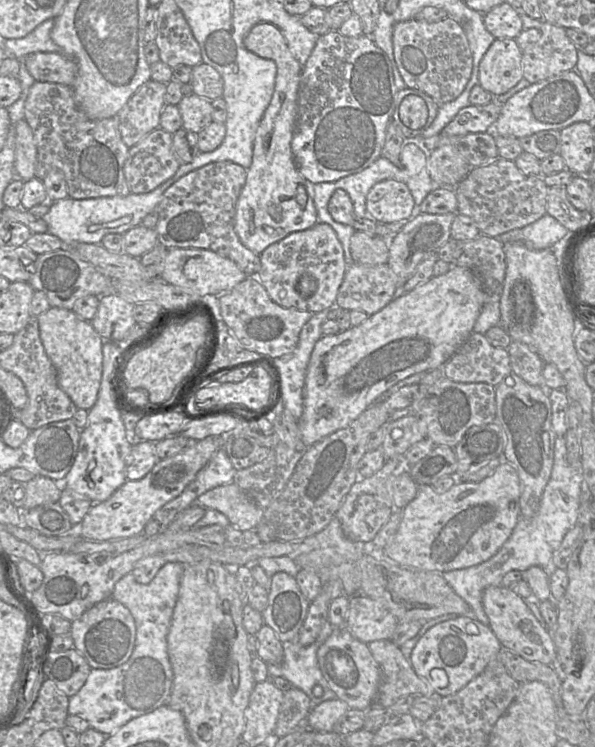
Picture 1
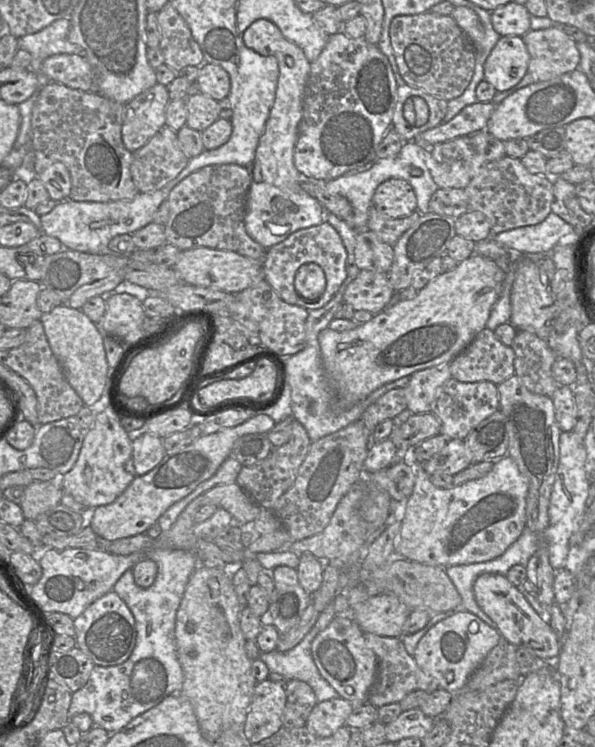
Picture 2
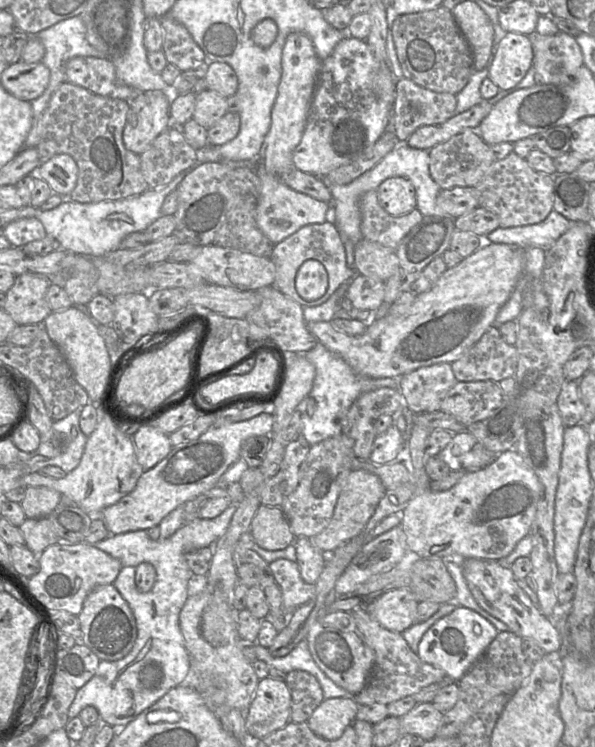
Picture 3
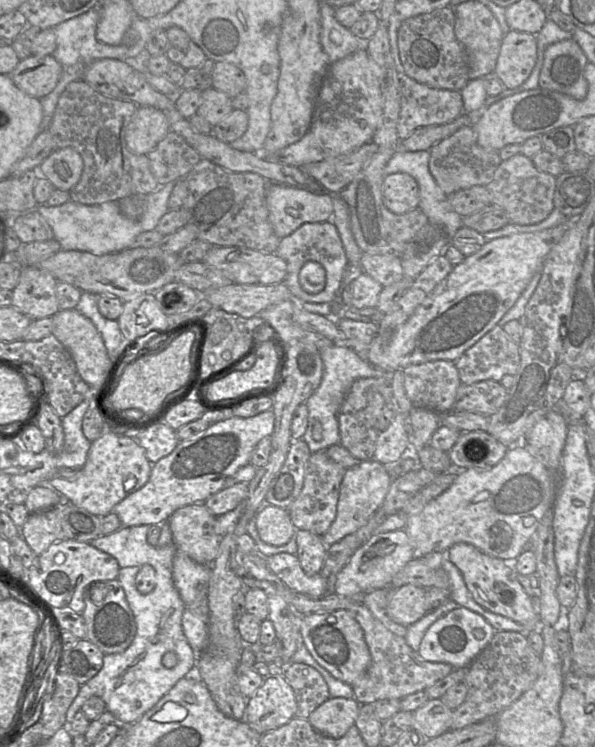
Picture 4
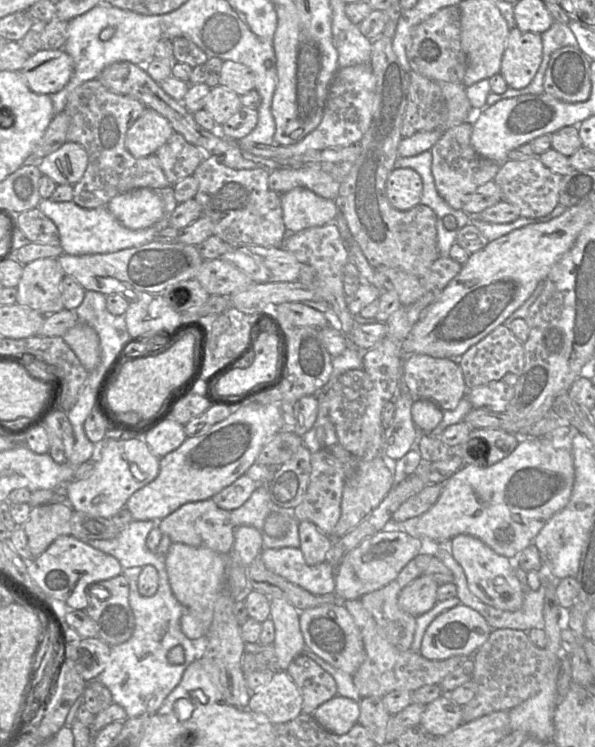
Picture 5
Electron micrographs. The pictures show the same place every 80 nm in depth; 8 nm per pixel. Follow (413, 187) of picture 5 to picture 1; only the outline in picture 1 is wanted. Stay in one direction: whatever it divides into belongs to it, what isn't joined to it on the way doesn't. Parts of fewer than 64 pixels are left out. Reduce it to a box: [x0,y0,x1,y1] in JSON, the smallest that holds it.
[366,180,417,224]

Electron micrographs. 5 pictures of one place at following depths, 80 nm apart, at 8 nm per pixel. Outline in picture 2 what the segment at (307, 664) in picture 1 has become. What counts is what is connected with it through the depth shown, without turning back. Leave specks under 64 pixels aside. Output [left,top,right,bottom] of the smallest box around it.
[259,602,340,702]

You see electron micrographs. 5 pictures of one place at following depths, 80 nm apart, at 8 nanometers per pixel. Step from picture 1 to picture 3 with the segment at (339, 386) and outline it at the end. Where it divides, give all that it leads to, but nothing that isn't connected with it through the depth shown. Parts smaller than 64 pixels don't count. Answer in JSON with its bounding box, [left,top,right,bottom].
[307,242,524,378]

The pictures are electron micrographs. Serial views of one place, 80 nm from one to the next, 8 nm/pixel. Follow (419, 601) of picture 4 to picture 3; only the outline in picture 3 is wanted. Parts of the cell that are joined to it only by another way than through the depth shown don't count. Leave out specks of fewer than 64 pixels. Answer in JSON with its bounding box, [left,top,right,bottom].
[365,588,419,634]

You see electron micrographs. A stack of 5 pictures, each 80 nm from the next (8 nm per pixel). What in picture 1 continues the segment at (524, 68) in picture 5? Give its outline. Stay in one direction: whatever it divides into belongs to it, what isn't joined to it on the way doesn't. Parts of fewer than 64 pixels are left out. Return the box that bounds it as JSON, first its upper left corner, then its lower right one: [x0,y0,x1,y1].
[479,39,522,96]

